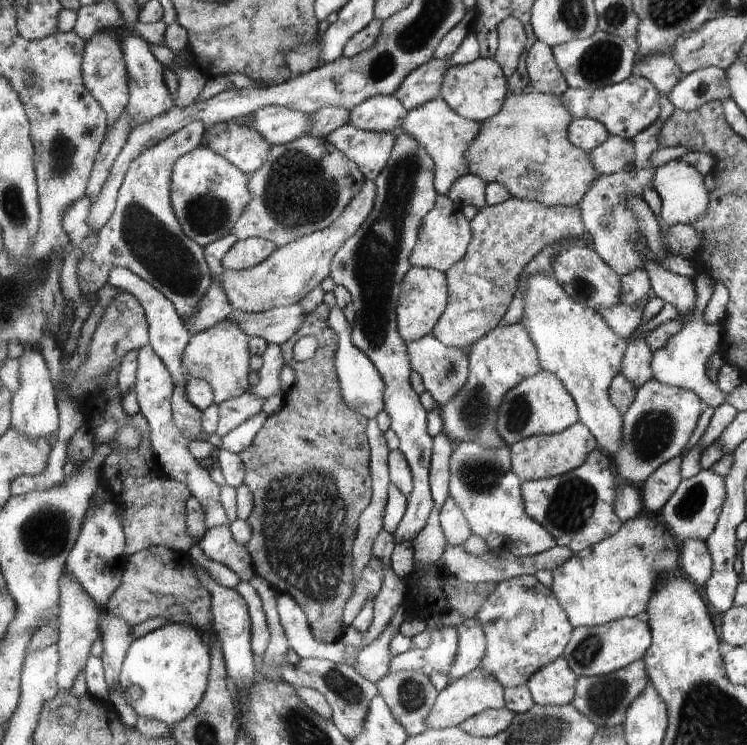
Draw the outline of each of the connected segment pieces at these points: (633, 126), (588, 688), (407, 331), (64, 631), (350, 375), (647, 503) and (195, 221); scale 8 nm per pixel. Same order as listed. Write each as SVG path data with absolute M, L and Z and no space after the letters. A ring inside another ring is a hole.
M635 74L623 82L599 90L570 88L560 97L574 118L601 121L612 136L630 141L653 125L662 113L660 90L647 78Z
M634 662L618 671L605 676L580 677L576 688L576 699L572 702L585 716L589 717L600 729L601 727L623 725L627 720L628 708L633 701L643 694L647 688L650 676L646 663Z
M411 267L402 284L402 293L397 311L398 329L407 343L415 343L431 335L449 304L448 276L437 269Z
M66 571L60 580L60 593L62 594L61 616L57 620L59 627L59 641L56 646L60 648L62 663L57 680L60 684L68 686L77 680L77 676L85 670L85 662L91 657L91 646L100 637L100 612L94 600L87 594L79 581L70 577Z
M333 307L329 312L329 326L340 338L338 351L335 352L335 370L341 383L343 400L357 414L363 415L368 419L377 419L379 414L385 410L384 396L386 393L386 384L373 361L357 348L352 341L352 324L347 322L343 310L339 307Z
M683 456L675 457L662 464L641 485L644 506L648 512L662 512L671 497L683 482Z
M199 146L177 160L172 176L172 201L185 232L202 247L231 235L253 200L250 178L210 147Z

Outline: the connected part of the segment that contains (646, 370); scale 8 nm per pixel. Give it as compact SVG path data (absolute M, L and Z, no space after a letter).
M653 331L641 333L635 335L632 341L628 343L628 351L624 356L624 362L622 363L622 372L639 390L648 380L654 378L652 369L652 360L654 357L654 351L651 350L649 343L647 342L648 334Z

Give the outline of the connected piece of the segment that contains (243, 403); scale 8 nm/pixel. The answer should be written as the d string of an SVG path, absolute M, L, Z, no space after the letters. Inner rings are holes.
M247 392L239 398L234 398L220 406L220 421L217 434L226 437L234 428L243 424L248 418L259 414L264 410L266 399L258 394Z

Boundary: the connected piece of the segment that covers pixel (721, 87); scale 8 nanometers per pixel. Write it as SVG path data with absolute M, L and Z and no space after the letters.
M708 66L683 76L669 96L677 109L697 110L709 101L730 99L727 77L724 70Z

